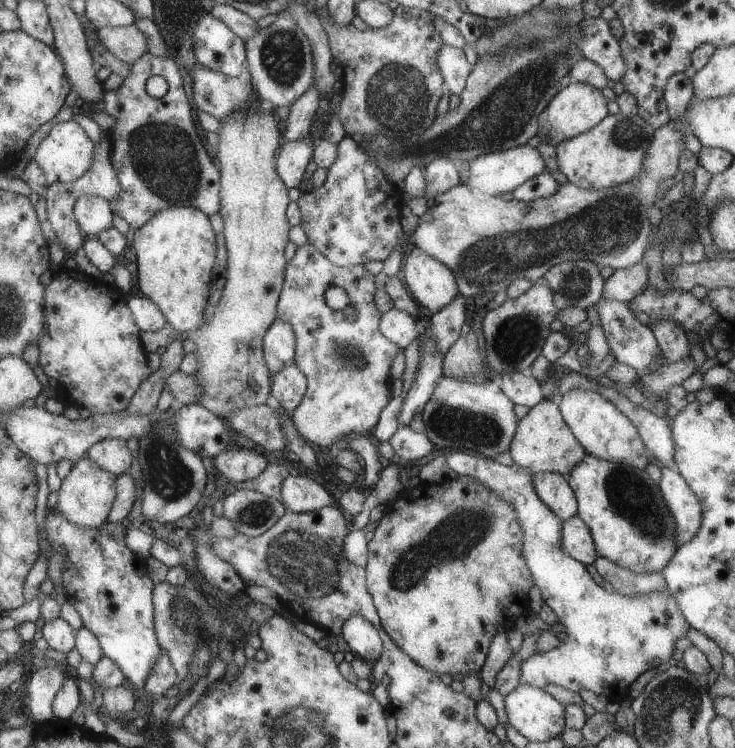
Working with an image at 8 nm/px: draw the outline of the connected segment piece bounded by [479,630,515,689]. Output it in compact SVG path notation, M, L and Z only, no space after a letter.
M501 630L500 633L494 635L487 659L479 672L482 674L481 682L484 684L485 689L495 688L498 673L514 653L506 632Z

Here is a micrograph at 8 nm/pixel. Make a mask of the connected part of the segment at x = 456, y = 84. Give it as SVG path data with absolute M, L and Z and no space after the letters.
M443 44L437 59L446 90L452 95L461 95L473 69L464 51L461 48Z

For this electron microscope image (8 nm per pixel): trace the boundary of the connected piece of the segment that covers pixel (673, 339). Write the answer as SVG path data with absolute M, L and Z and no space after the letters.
M674 319L656 321L650 328L668 363L677 363L690 357L691 348L686 331L678 326Z

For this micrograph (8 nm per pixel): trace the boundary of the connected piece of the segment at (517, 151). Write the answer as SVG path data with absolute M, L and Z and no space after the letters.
M526 144L505 151L485 154L469 161L469 176L466 185L475 191L480 191L483 195L500 197L501 194L512 192L528 179L534 178L544 171L545 167L538 149Z

